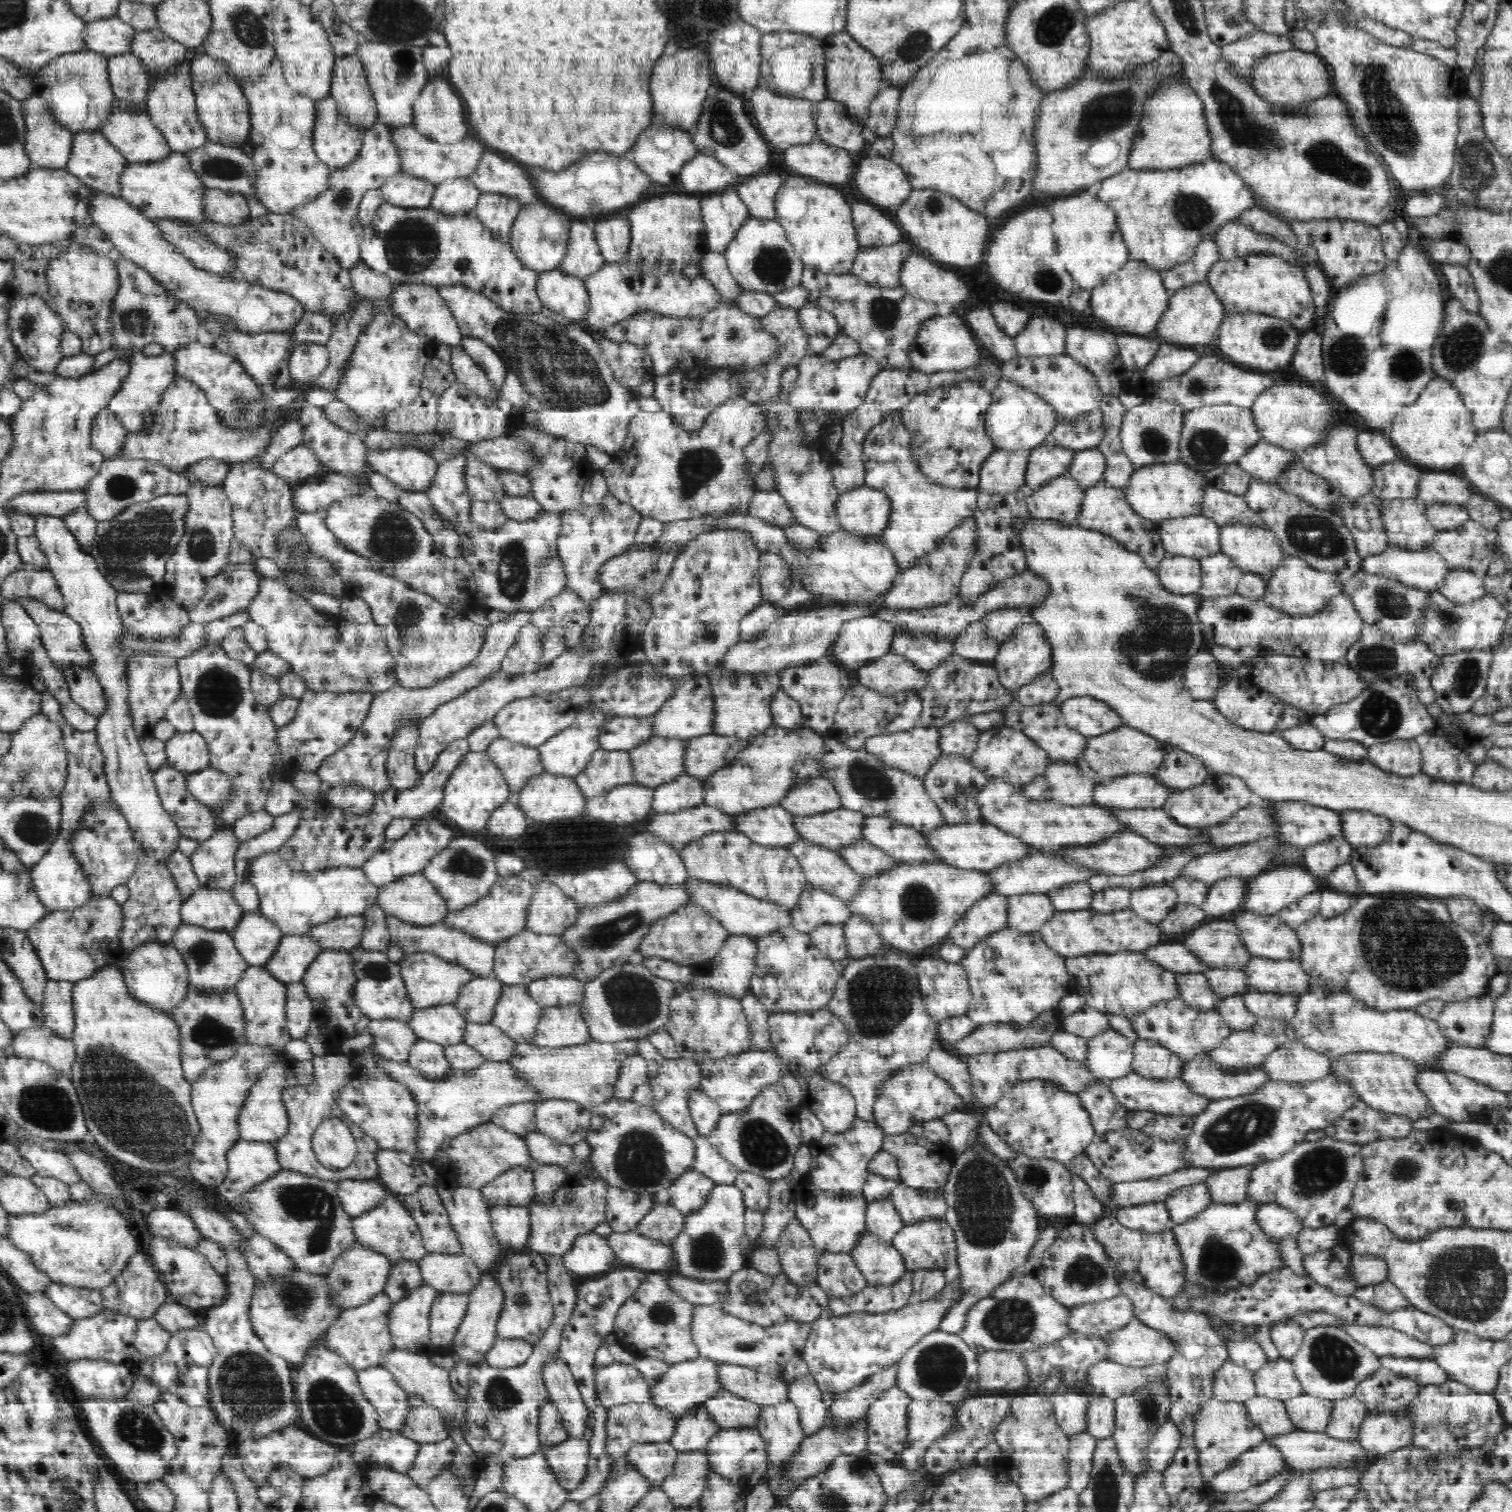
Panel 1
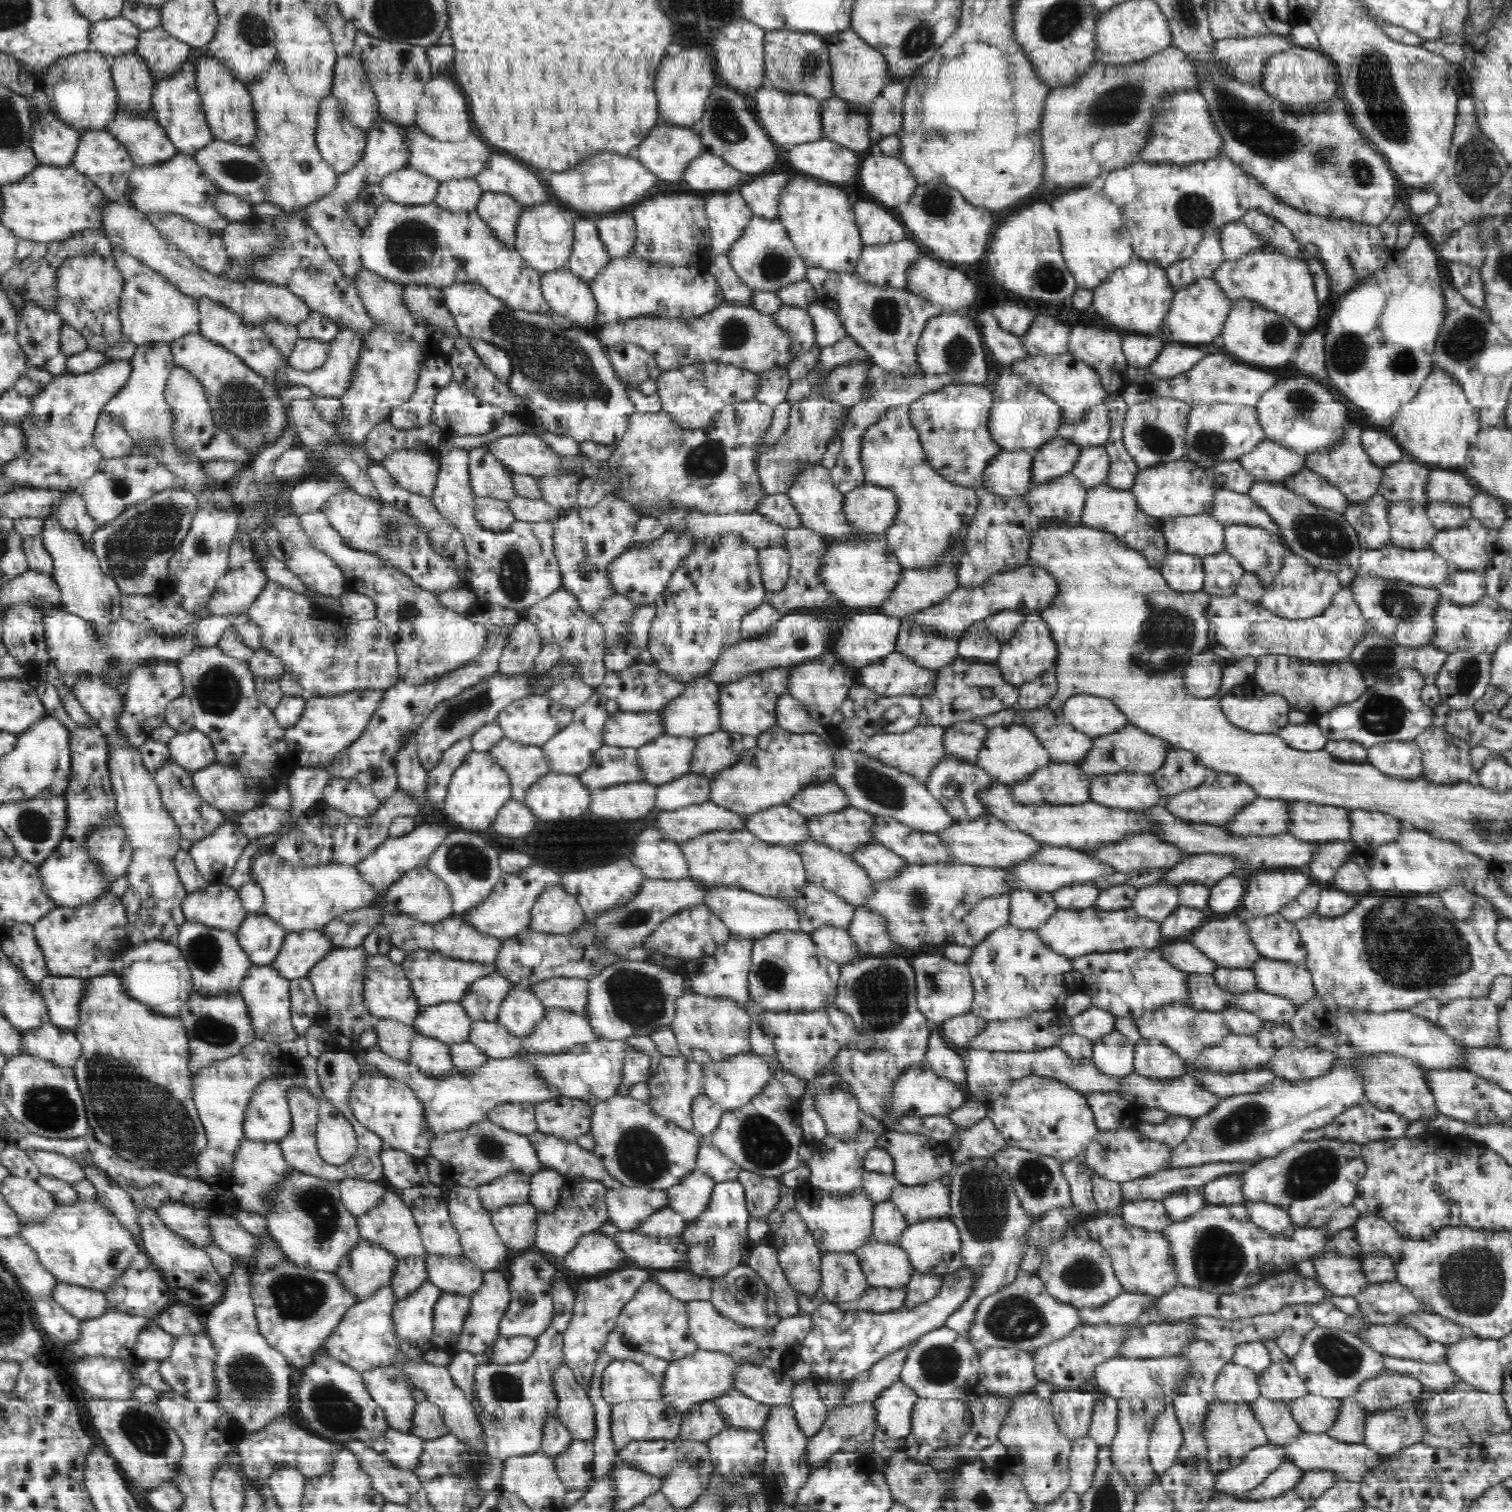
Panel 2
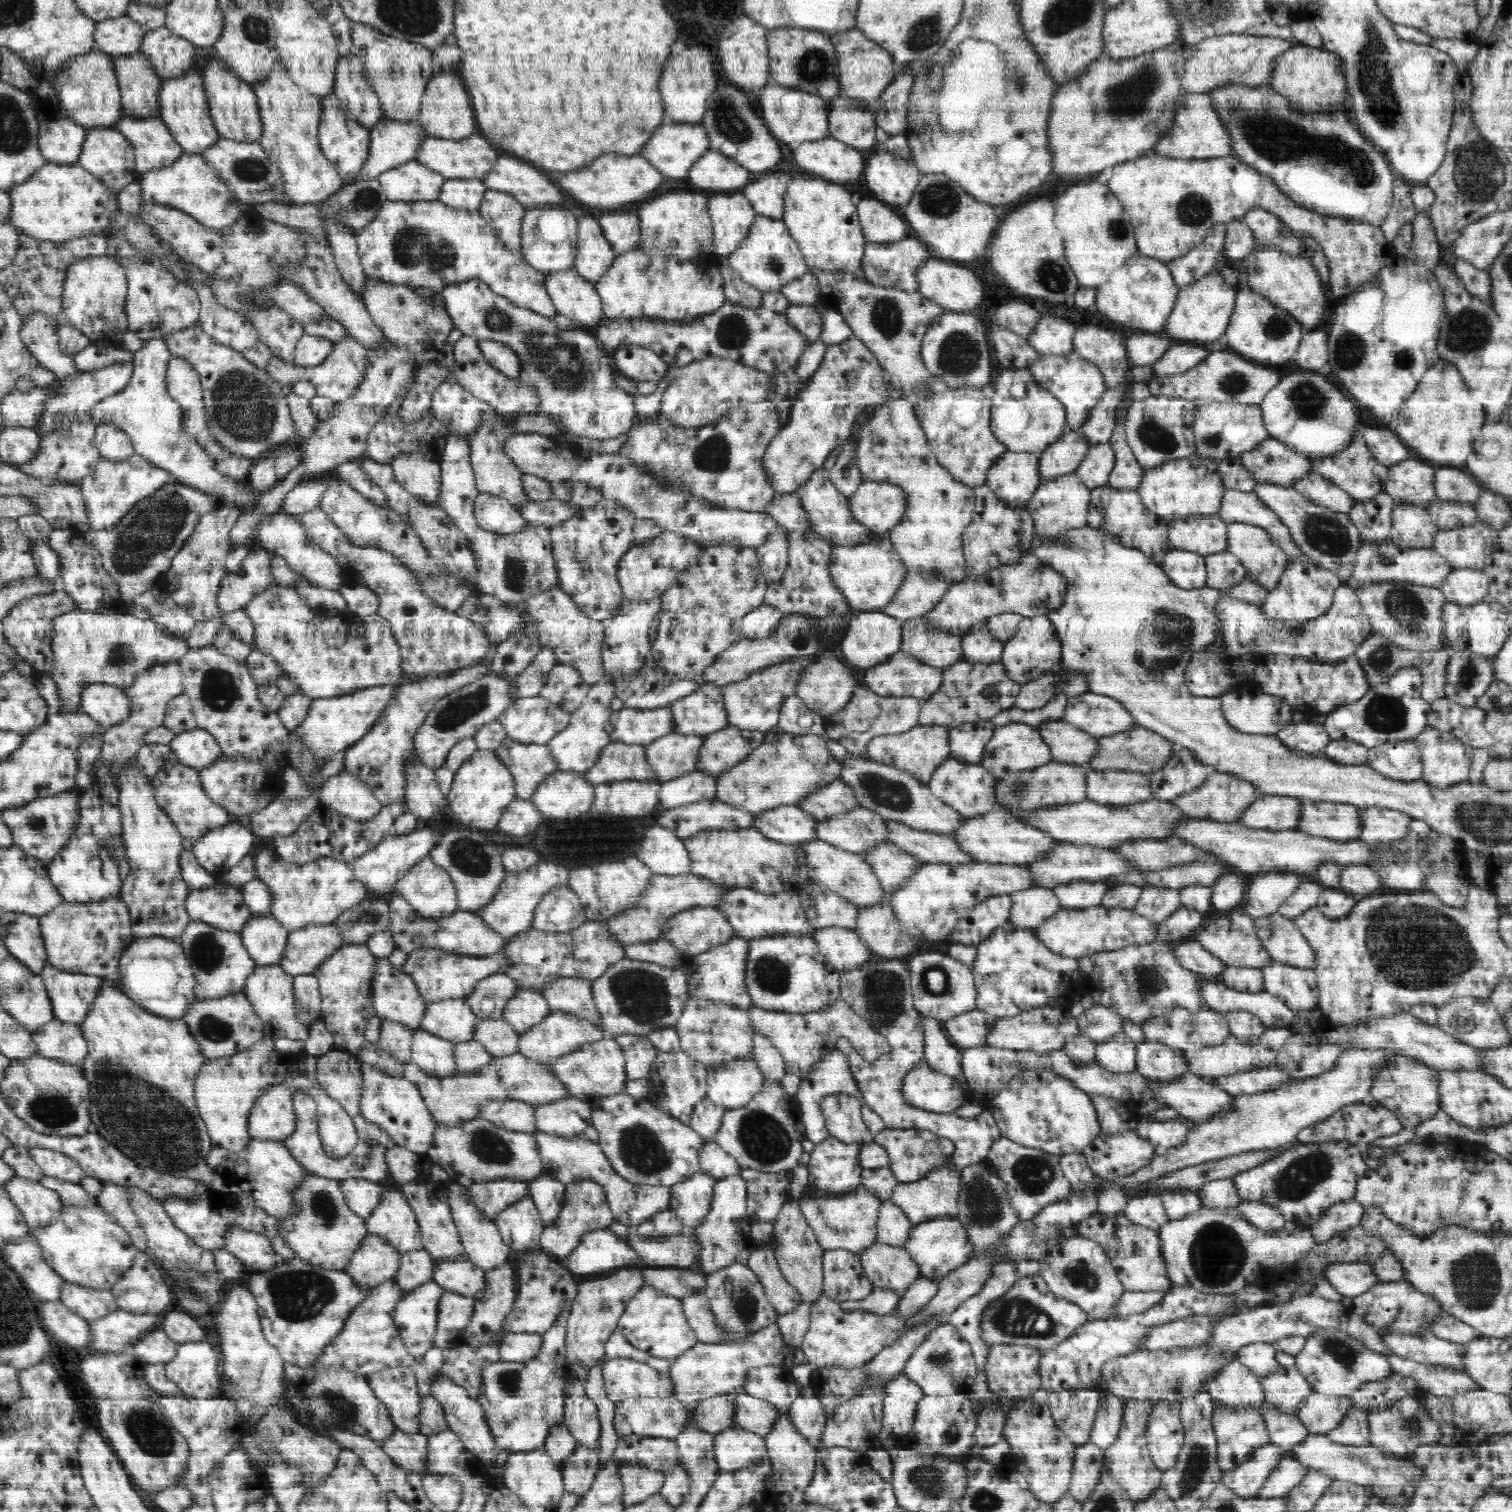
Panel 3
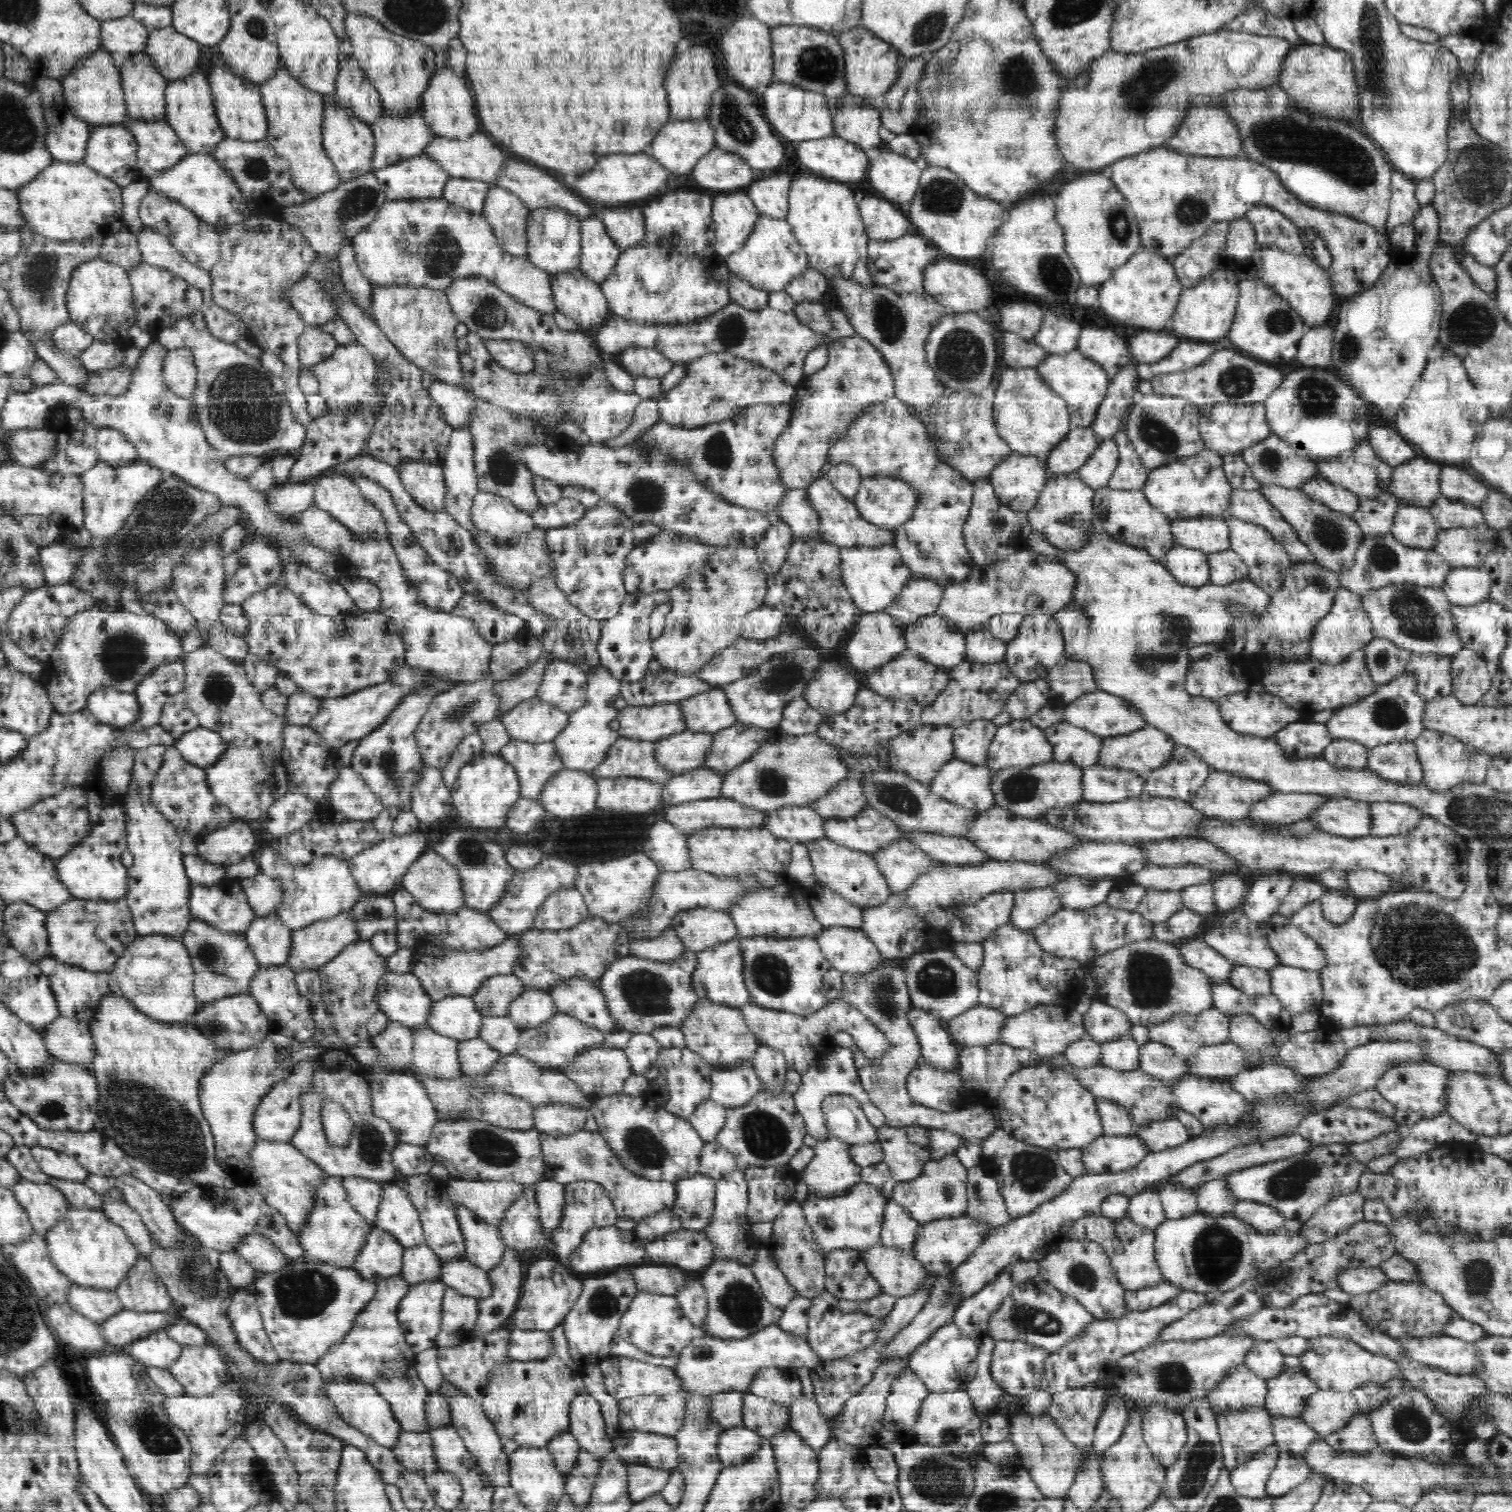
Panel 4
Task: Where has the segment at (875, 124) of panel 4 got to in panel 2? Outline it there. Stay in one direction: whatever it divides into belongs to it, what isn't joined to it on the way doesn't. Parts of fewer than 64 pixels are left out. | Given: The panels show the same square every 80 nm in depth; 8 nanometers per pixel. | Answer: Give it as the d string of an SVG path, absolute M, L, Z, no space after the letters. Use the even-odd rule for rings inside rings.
M828 102L826 106L823 105L821 117L824 139L833 140L856 152L866 150L874 144L868 136L871 126L862 112L848 114L844 110L838 110L838 116L836 116L836 110L830 108L830 102Z

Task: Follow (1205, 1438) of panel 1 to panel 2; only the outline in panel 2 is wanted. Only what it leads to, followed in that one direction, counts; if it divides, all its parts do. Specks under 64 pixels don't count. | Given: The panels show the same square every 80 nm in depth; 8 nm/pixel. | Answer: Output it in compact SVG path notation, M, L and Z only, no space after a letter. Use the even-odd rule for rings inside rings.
M1214 1400L1204 1419L1203 1436L1208 1444L1209 1471L1227 1471L1238 1464L1253 1448L1269 1442L1264 1427L1256 1420L1249 1403L1223 1403Z

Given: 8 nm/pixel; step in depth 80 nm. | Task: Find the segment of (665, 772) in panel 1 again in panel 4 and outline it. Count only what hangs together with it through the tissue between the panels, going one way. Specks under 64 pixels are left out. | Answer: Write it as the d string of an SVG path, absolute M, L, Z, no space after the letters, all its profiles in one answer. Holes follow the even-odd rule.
M684 730L655 741L654 759L676 777L701 768L712 743L713 733Z

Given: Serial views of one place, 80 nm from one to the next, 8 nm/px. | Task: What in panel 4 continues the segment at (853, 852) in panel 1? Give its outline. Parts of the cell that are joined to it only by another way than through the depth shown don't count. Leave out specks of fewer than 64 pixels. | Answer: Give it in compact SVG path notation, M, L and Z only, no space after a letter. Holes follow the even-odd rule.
M904 839L894 840L890 846L878 849L872 855L891 894L904 891L918 876L942 864Z

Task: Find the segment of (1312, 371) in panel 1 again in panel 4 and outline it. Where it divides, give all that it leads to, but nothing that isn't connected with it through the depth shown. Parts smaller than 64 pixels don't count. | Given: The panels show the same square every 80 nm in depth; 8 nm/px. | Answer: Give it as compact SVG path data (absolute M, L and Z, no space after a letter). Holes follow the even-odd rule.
M1322 324L1308 328L1298 344L1298 362L1304 367L1327 367L1333 348L1333 329Z

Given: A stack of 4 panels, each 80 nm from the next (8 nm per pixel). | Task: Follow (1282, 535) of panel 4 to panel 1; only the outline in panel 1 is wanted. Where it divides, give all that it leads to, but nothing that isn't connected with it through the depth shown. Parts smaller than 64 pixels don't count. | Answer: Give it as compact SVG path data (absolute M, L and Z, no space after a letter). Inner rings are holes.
M1206 487L1203 492L1200 515L1217 522L1220 526L1230 523L1263 526L1264 520L1253 510L1244 496L1224 492L1216 487Z

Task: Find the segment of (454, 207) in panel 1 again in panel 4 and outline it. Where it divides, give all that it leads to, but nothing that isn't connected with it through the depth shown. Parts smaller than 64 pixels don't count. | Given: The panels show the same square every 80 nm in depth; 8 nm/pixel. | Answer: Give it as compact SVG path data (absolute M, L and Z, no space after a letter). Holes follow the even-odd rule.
M450 178L441 197L472 213L481 213L491 186L478 179Z

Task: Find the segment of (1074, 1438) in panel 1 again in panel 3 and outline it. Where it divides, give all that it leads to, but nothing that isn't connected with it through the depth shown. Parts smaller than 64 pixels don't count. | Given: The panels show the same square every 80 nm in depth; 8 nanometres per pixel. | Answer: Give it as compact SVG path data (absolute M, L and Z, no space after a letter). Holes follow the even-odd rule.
M1091 1440L1075 1445L1069 1493L1082 1504L1097 1486L1104 1463L1104 1449Z

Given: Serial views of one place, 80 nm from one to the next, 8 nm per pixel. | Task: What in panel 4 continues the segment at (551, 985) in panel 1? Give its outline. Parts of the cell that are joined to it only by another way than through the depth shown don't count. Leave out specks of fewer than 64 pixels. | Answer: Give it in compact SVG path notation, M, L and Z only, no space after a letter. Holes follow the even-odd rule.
M561 980L548 991L558 1012L574 1016L605 1033L618 1030L613 1016L608 1012L605 996L597 980Z

